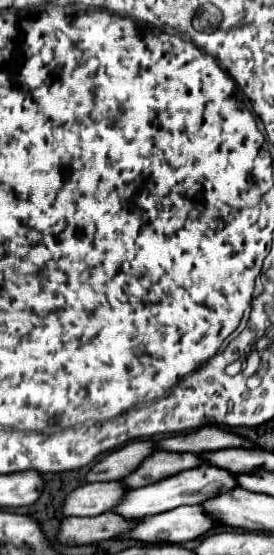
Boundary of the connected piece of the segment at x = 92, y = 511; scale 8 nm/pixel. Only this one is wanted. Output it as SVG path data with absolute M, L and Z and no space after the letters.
M119 481L113 483L87 483L71 491L61 503L61 513L65 517L93 517L109 511L113 501L121 501L125 489Z

